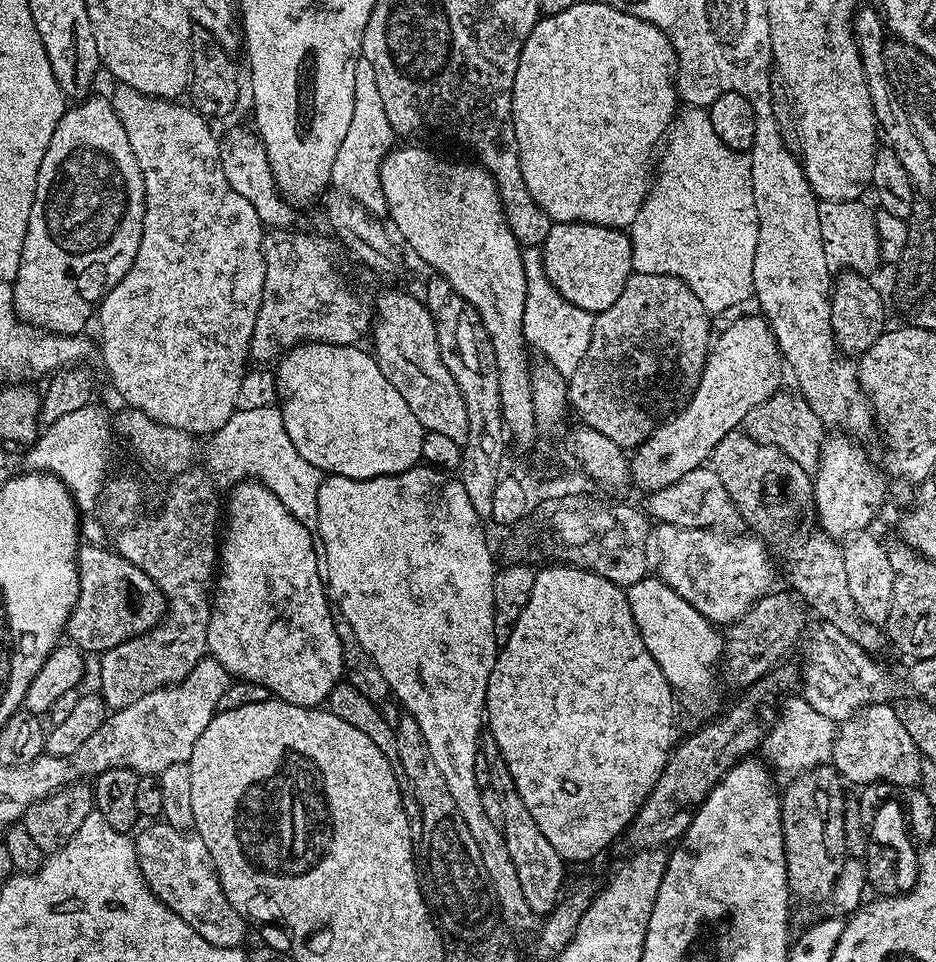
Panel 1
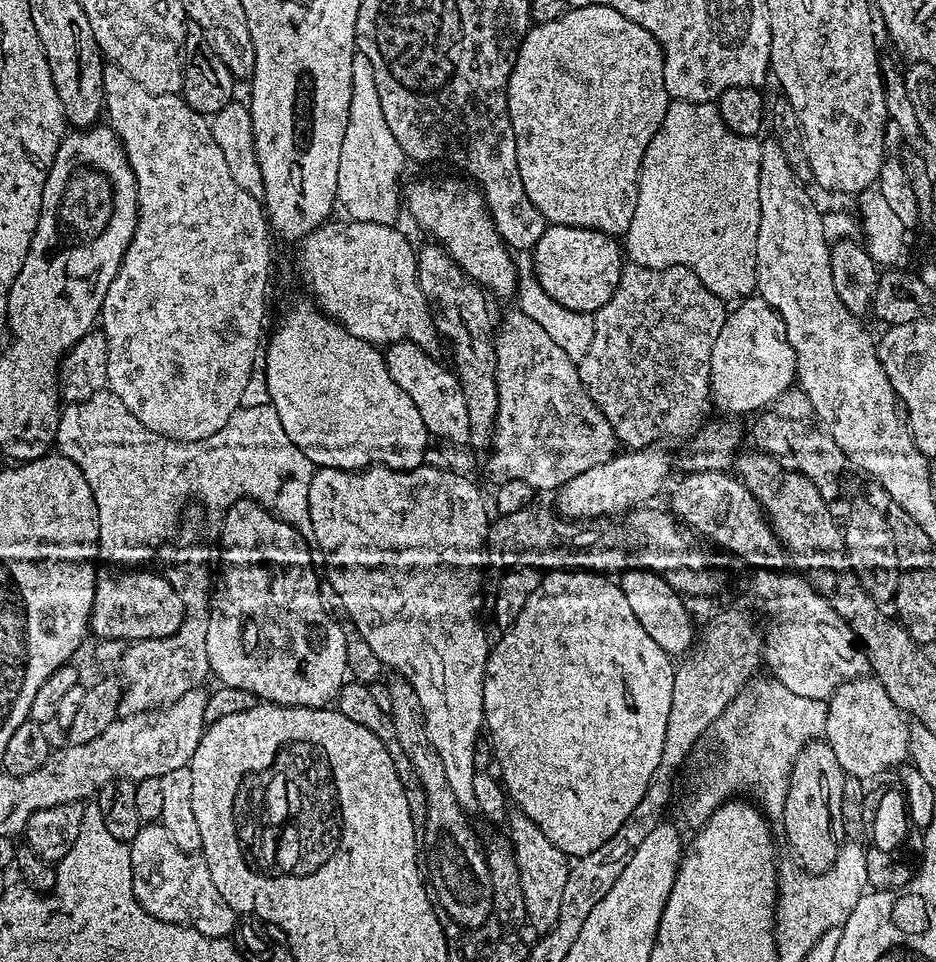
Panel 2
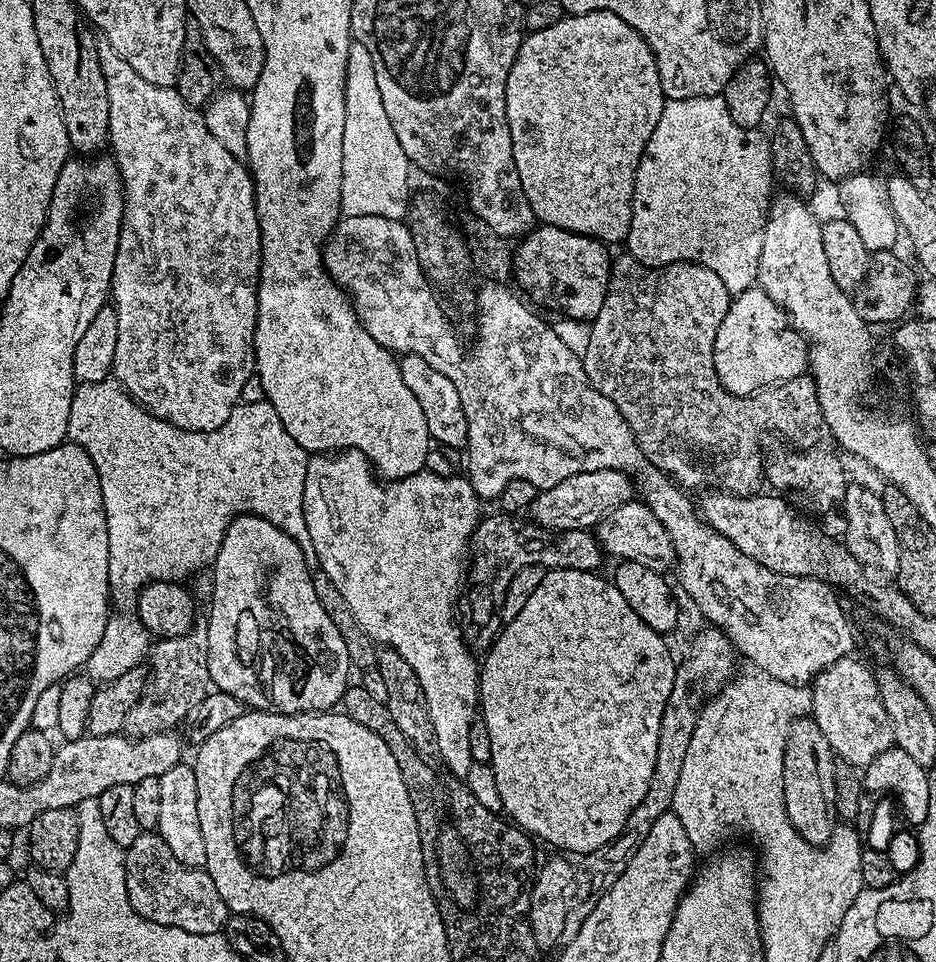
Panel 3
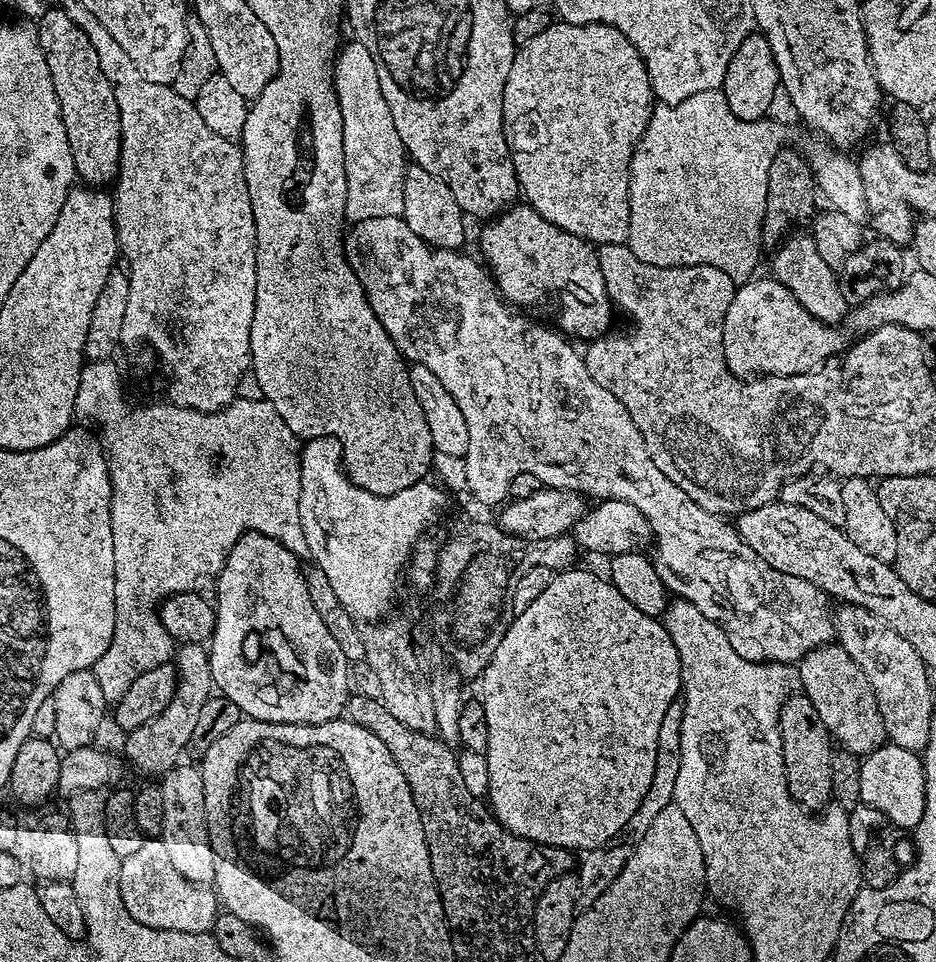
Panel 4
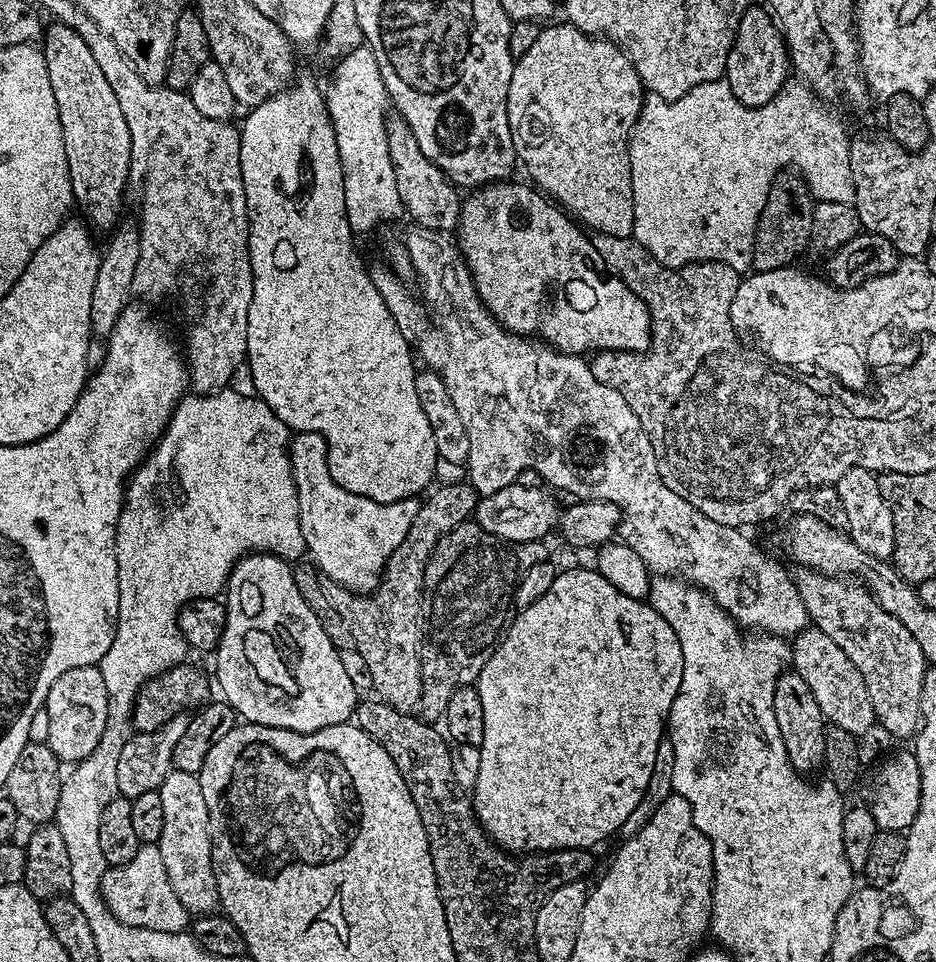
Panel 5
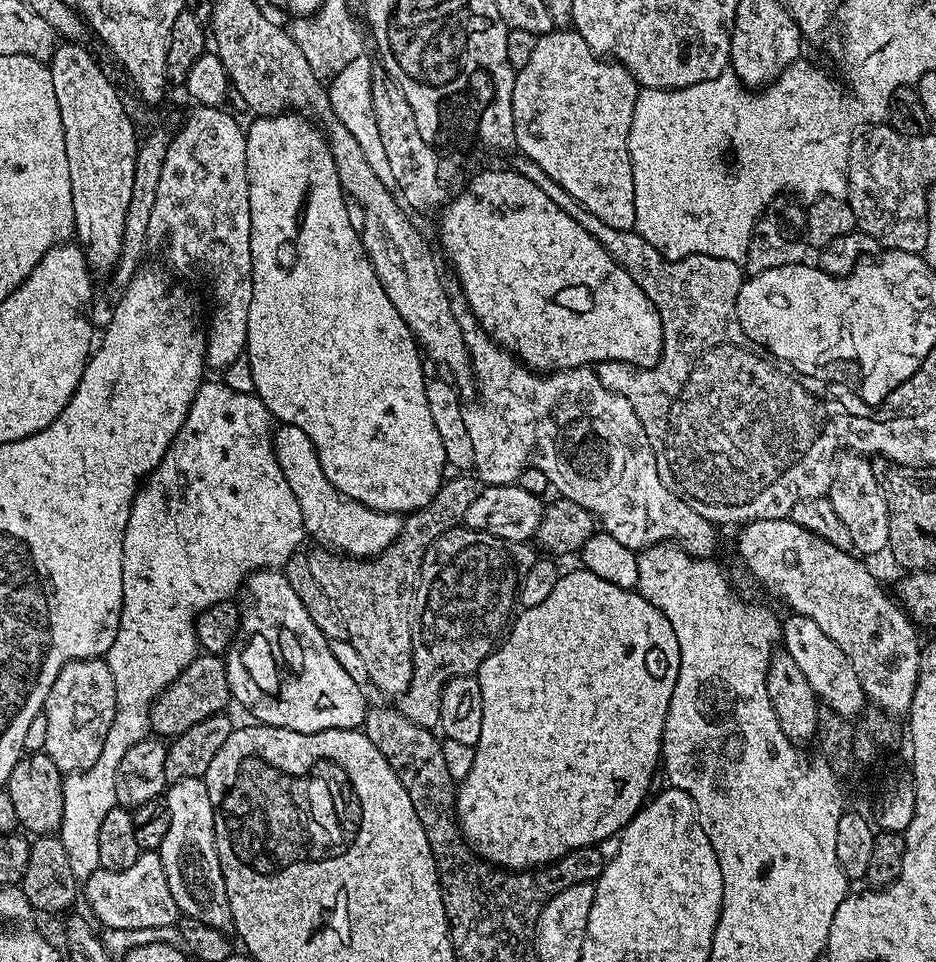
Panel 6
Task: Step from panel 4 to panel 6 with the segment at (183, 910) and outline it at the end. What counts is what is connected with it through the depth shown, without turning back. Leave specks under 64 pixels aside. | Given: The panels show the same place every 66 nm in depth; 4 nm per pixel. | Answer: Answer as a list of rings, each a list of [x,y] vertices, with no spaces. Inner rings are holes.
[[[156,850],[141,851],[134,866],[126,866],[126,870],[100,867],[94,870],[94,874],[83,877],[82,900],[88,903],[89,910],[96,915],[95,923],[105,924],[108,930],[171,929],[178,920],[174,894],[170,894],[170,882],[166,882],[166,870]]]

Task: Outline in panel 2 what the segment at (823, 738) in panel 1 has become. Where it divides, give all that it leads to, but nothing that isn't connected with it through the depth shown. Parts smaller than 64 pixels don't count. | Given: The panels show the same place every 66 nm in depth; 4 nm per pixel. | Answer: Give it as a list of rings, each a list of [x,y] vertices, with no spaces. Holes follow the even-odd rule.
[[[775,678],[767,679],[749,680],[730,704],[722,710],[717,720],[711,724],[706,739],[699,745],[700,781],[697,782],[696,789],[693,790],[692,797],[684,808],[692,826],[705,824],[713,810],[719,808],[729,798],[735,797],[732,796],[735,792],[749,792],[750,795],[757,796],[752,798],[758,801],[765,817],[783,817],[788,779],[794,758],[811,740],[823,737],[828,706],[823,700],[802,698],[802,694],[793,694]]]

